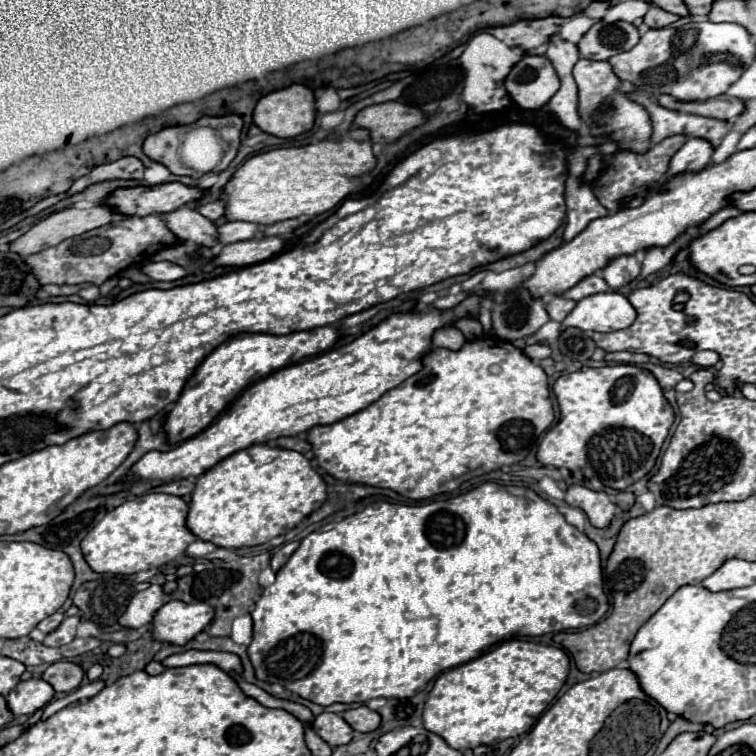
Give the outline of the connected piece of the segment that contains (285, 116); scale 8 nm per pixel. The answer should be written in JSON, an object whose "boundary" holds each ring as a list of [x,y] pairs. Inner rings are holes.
{"boundary":[[[291,84],[263,96],[253,112],[253,122],[267,134],[295,138],[307,132],[315,120],[313,90],[303,84]]]}

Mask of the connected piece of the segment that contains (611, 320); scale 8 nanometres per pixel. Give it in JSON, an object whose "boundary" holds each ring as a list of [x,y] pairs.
{"boundary":[[[601,292],[577,302],[573,312],[563,320],[565,326],[577,326],[581,330],[613,332],[629,328],[637,318],[635,308],[621,292]]]}

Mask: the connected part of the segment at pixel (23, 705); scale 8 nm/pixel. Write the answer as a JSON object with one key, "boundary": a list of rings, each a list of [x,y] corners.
{"boundary":[[[31,678],[27,682],[19,682],[9,694],[7,694],[7,708],[13,716],[21,714],[33,714],[35,710],[43,708],[51,698],[55,690],[51,684],[47,684],[41,678]]]}

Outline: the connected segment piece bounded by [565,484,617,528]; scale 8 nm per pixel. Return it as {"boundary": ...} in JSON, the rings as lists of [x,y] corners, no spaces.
{"boundary":[[[573,484],[565,490],[565,502],[569,506],[577,506],[577,508],[585,510],[591,524],[597,528],[607,528],[613,514],[615,514],[615,508],[617,508],[611,502],[609,494],[589,490],[589,488],[579,486],[579,484]]]}

